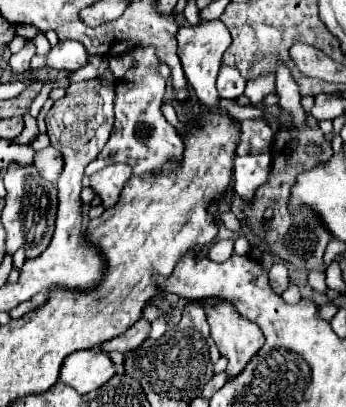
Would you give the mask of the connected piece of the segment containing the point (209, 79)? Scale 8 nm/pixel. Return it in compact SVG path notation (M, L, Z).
M210 21L210 23L198 23L194 27L182 27L178 29L178 55L184 67L184 73L188 77L188 83L194 87L196 97L206 107L218 107L222 97L216 91L216 77L220 71L222 55L232 43L228 29L222 21Z

